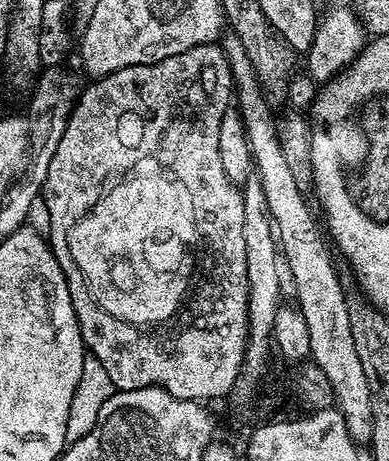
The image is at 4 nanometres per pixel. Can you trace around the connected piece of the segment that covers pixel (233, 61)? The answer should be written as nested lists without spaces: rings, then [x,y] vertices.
[[[227,33],[220,42],[227,58],[234,89],[237,109],[247,130],[247,140],[251,146],[253,165],[266,195],[268,211],[277,232],[278,246],[285,264],[290,270],[300,314],[306,320],[308,350],[311,361],[322,368],[331,382],[333,403],[346,420],[347,431],[355,442],[367,445],[373,436],[372,406],[368,383],[354,346],[348,317],[346,290],[340,283],[337,267],[334,268],[327,253],[323,229],[320,228],[306,202],[307,197],[296,184],[282,154],[277,119],[267,102],[253,65],[242,42],[233,33]]]

